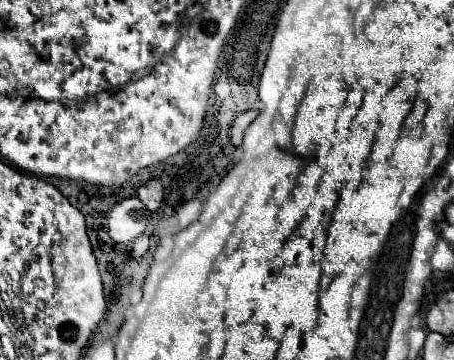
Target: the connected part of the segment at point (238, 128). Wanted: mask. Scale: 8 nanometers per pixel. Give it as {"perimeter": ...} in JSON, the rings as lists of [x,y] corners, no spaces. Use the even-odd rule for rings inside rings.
{"perimeter":[[[246,111],[246,113],[240,113],[240,115],[234,119],[234,123],[232,123],[232,127],[230,127],[230,141],[232,141],[234,147],[240,147],[242,137],[244,137],[244,131],[246,131],[246,127],[254,121],[256,115],[258,115],[258,111]]]}

